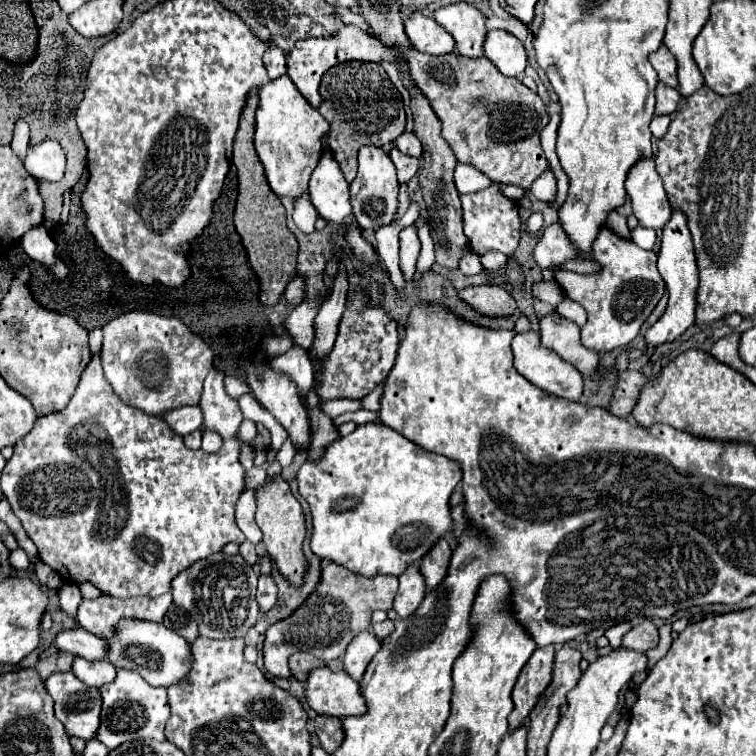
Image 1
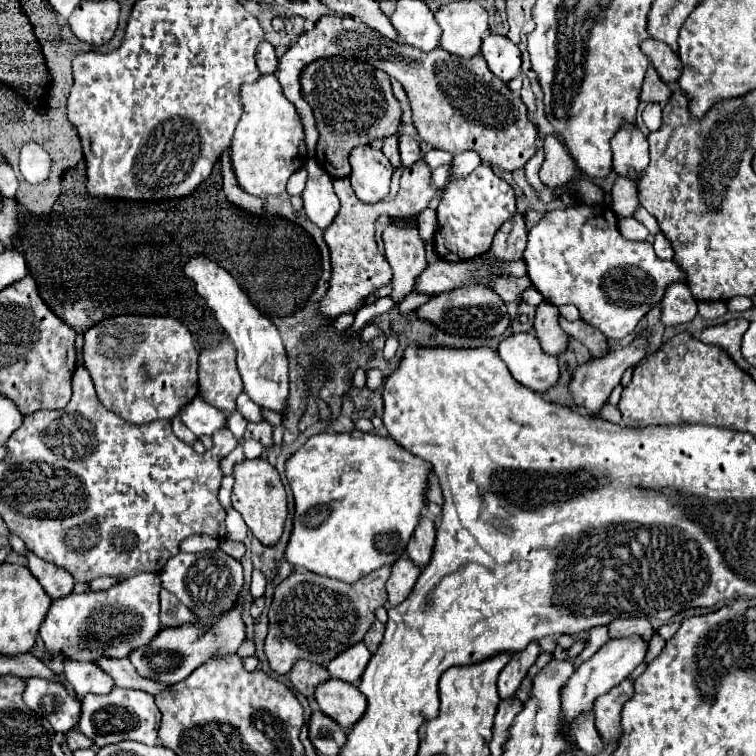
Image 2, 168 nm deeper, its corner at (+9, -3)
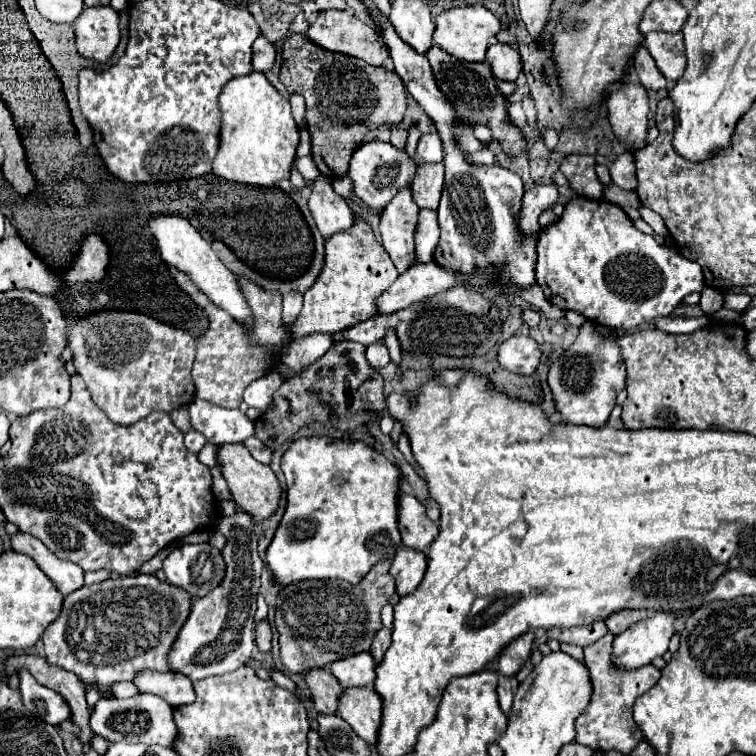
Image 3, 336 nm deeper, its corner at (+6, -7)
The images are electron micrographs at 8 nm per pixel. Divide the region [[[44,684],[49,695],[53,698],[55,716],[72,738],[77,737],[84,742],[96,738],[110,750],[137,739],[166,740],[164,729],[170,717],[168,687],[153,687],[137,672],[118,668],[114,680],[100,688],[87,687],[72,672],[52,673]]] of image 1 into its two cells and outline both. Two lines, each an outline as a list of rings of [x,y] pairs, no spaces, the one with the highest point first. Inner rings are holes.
[[[118,668],[114,680],[102,685],[100,692],[101,726],[96,739],[108,749],[116,749],[123,743],[137,739],[166,740],[164,729],[170,717],[168,687],[153,687],[139,673]]]
[[[55,672],[44,682],[53,698],[55,716],[64,725],[70,737],[87,742],[96,738],[101,726],[102,698],[100,688],[87,687],[72,672]]]

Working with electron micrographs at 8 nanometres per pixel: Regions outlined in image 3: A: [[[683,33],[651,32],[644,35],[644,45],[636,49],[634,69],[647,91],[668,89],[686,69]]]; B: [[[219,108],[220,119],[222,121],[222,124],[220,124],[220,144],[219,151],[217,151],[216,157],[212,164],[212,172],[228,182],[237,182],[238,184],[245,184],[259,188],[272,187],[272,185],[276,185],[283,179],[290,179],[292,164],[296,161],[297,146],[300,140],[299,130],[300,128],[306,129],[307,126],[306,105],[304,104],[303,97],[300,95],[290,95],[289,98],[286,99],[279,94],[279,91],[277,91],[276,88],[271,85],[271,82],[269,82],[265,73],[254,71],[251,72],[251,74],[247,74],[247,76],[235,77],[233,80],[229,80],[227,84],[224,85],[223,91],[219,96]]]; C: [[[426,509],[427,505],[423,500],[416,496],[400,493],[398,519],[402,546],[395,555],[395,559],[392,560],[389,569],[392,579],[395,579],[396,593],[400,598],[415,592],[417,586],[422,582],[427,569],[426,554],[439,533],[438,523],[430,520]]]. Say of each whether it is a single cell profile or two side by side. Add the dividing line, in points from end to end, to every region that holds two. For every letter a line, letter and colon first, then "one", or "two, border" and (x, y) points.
A: two, border (643, 46), (656, 63), (660, 73), (670, 84)
B: two, border (288, 99), (291, 115), (299, 129)
C: two, border (402, 545), (406, 545), (425, 555)

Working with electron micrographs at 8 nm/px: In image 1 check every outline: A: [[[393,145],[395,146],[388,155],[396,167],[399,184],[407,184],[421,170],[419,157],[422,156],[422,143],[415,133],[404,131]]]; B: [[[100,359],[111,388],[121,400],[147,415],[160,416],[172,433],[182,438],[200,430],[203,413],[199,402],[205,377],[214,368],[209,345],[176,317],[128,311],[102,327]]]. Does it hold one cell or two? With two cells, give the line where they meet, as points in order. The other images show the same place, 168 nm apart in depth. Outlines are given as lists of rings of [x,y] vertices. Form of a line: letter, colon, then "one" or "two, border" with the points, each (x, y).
A: two, border (393, 148), (406, 154), (418, 158)
B: two, border (198, 406), (183, 405), (171, 408), (160, 416)

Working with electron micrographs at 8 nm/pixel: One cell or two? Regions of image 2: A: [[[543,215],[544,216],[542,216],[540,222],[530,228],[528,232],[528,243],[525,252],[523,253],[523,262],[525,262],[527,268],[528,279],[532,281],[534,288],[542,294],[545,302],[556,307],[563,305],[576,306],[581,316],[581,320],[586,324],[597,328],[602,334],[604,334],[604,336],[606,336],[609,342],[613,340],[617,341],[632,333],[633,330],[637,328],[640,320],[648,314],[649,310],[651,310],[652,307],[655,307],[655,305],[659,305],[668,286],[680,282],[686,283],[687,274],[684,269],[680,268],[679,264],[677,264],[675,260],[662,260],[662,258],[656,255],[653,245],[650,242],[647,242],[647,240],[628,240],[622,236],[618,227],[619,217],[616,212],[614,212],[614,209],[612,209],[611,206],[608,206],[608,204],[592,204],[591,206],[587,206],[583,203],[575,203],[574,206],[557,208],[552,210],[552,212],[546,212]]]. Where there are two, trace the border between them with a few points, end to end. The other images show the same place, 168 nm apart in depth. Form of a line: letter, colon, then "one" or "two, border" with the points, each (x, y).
A: one

